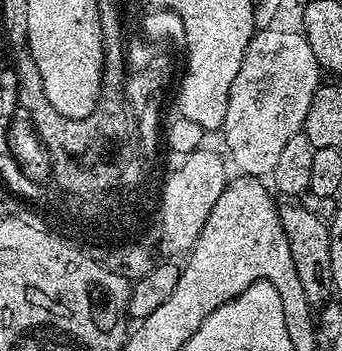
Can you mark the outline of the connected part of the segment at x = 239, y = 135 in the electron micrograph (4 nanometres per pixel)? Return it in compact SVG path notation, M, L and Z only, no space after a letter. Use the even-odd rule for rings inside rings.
M261 28L253 36L250 46L246 46L242 66L238 66L238 74L230 86L230 98L226 102L226 122L222 129L224 144L229 152L227 155L230 160L232 155L232 160L236 163L235 171L253 178L271 177L286 142L290 142L294 134L304 131L306 114L310 114L310 102L314 102L314 94L322 86L322 69L318 58L314 58L314 50L310 50L310 42L297 38L280 40L276 44L274 33L272 28Z

